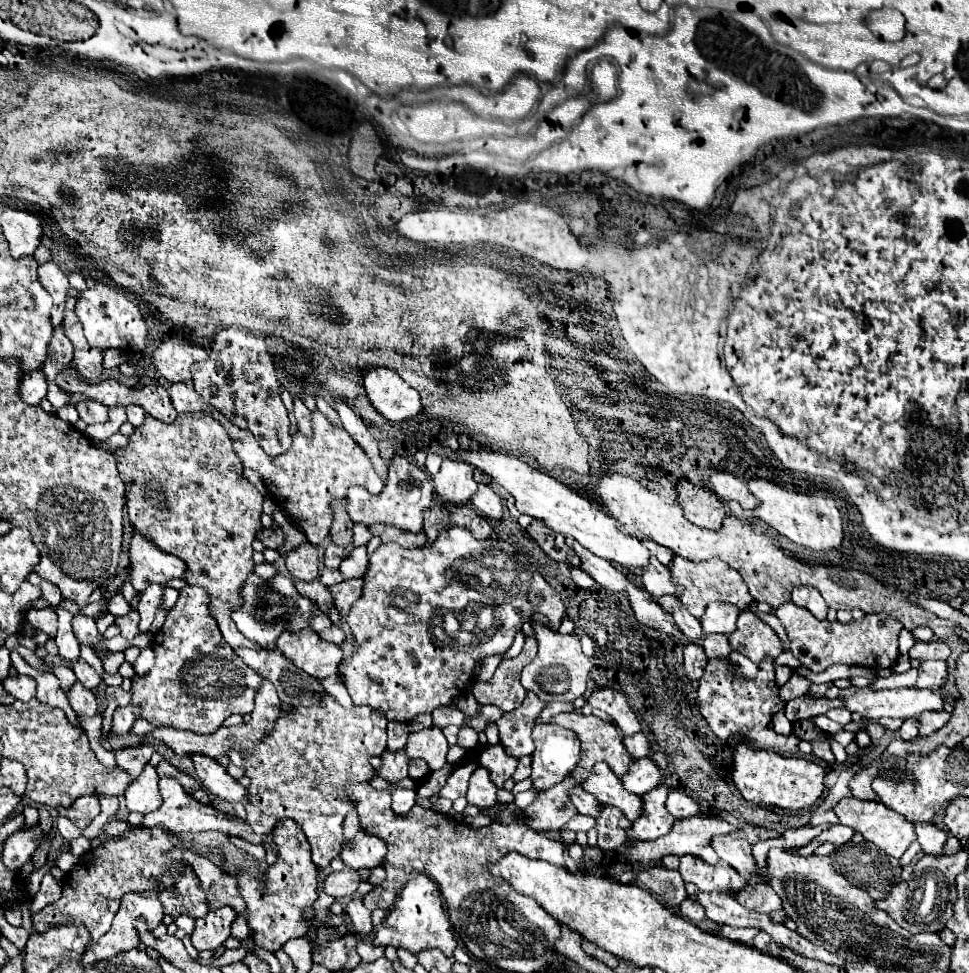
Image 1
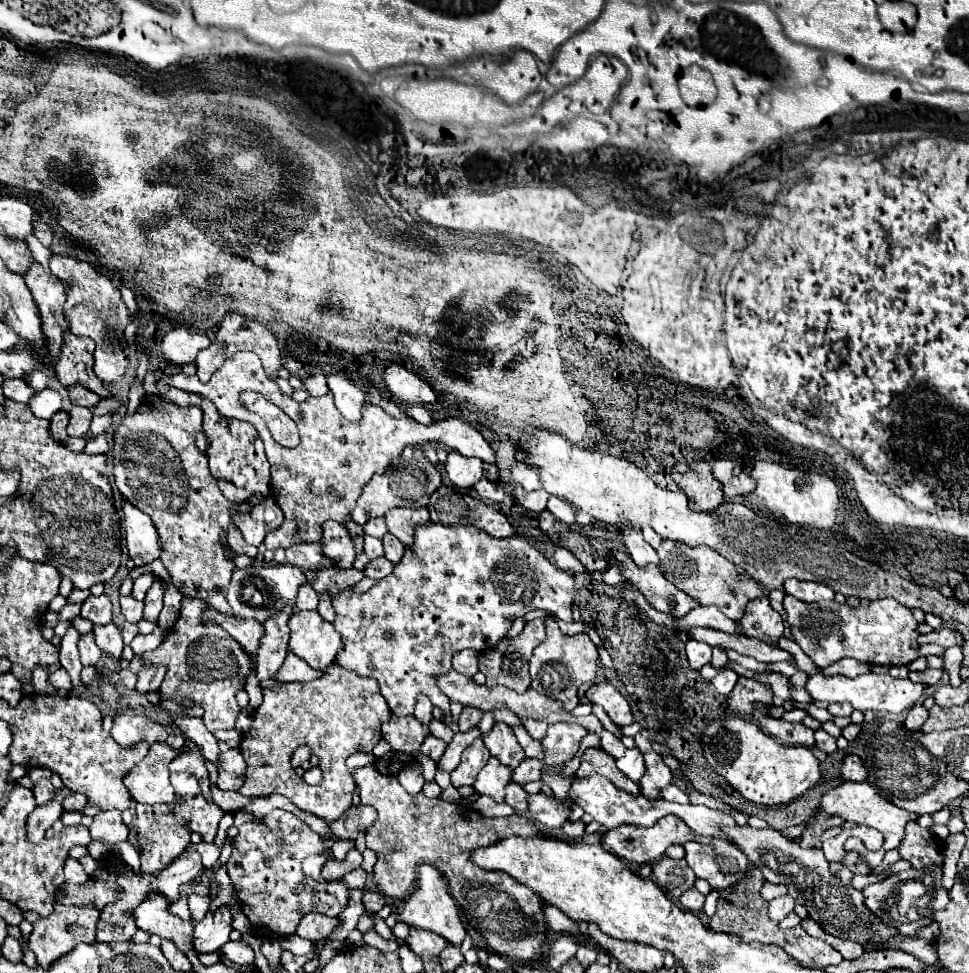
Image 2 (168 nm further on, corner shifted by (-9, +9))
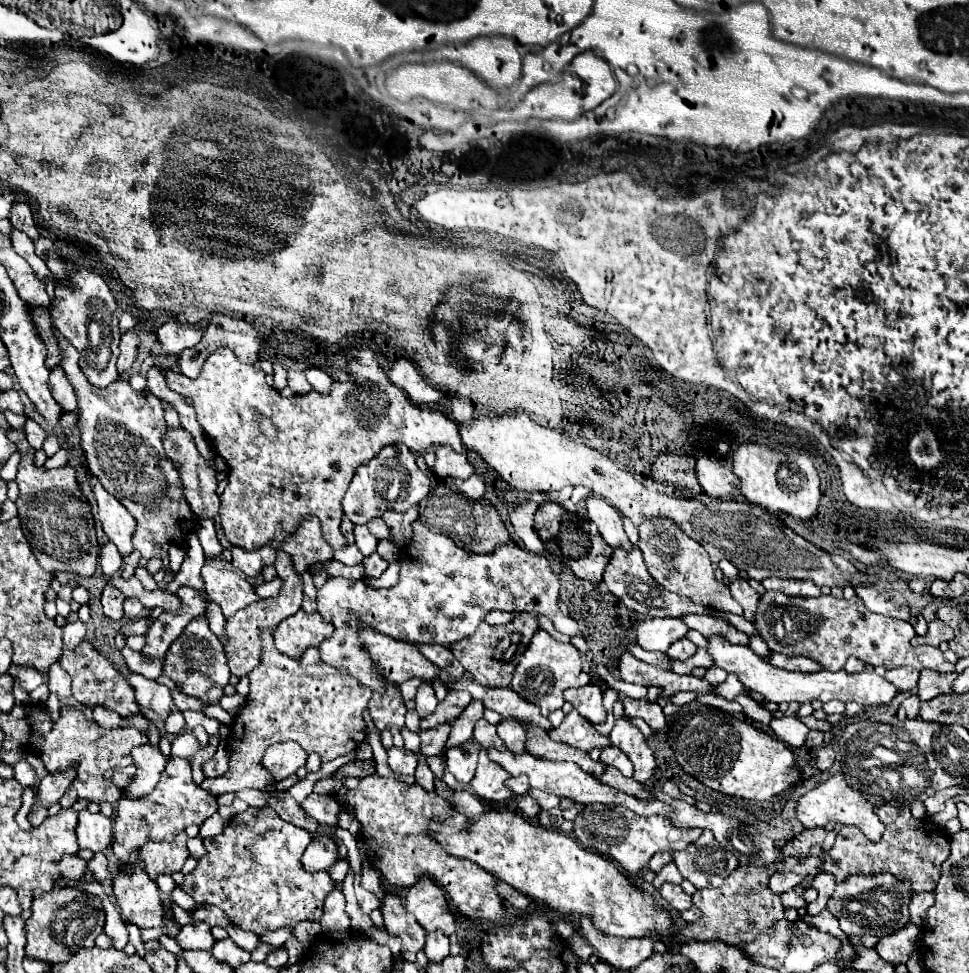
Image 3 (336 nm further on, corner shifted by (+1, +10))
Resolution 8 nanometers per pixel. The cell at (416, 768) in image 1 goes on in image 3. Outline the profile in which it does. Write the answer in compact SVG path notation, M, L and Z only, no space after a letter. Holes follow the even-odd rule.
M442 723L434 729L428 731L420 731L420 739L422 739L422 755L440 755L444 751L444 745L448 741L452 725L450 723Z

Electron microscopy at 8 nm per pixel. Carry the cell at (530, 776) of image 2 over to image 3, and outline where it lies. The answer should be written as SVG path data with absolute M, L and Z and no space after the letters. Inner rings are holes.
M510 777L506 781L506 787L512 789L516 795L528 795L530 785L528 785L528 777Z

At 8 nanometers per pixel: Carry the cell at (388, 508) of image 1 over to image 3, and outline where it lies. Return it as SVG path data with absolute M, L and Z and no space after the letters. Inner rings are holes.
M390 443L374 459L354 471L350 487L342 499L342 507L344 515L354 525L364 525L374 517L382 517L386 509L408 511L408 507L418 505L428 493L430 477L418 469L414 453L404 443Z

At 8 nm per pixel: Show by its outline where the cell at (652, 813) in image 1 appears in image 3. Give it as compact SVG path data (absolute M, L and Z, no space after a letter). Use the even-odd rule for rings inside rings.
M624 715L622 719L616 719L616 725L610 731L610 739L612 739L612 745L618 747L620 751L624 751L628 755L628 759L632 761L634 779L648 781L656 767L654 753L646 745L646 739L640 733L640 729L630 723L628 715Z

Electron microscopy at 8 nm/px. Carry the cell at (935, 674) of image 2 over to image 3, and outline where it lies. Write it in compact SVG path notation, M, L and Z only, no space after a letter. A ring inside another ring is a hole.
M896 667L896 669L890 669L886 671L886 679L900 691L900 693L908 693L916 687L918 683L918 675L920 671L916 669L908 669L908 667Z

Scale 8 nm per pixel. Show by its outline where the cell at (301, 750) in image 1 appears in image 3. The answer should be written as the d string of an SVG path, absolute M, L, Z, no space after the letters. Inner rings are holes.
M264 629L260 639L260 665L248 673L250 693L246 697L246 705L234 717L232 733L228 737L232 765L228 773L214 779L204 779L200 785L214 795L228 791L236 793L246 787L274 791L270 785L276 781L272 781L268 771L260 767L260 757L274 743L296 741L304 751L316 751L326 763L356 749L366 737L366 721L362 711L368 707L372 697L370 687L358 683L344 669L322 661L318 647L308 647L300 661L292 661L290 657L276 653L272 629Z

